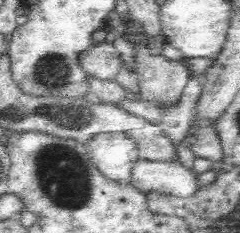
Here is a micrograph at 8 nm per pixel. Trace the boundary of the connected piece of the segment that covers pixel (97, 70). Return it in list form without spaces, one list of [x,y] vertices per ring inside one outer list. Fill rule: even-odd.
[[[91,43],[79,53],[79,66],[87,76],[111,80],[123,65],[122,56],[112,43]]]

